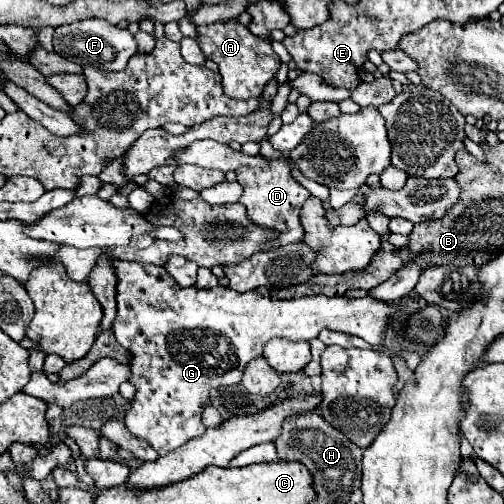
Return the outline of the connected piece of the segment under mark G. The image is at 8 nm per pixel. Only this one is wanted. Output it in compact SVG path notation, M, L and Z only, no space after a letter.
M113 262L113 270L115 270L115 276L117 276L117 318L113 322L113 334L117 338L117 342L127 348L133 358L129 362L129 368L131 368L131 376L129 376L129 382L135 386L137 394L131 402L131 410L125 414L125 426L127 430L149 442L157 452L159 456L175 450L177 446L183 446L187 440L195 438L195 436L201 436L207 428L203 426L201 422L201 410L205 404L209 404L209 392L213 388L221 388L221 386L231 386L231 384L239 384L241 382L241 376L243 376L243 368L247 362L251 362L253 358L259 358L263 356L263 348L267 344L267 340L271 338L285 338L285 340L293 340L293 342L299 342L299 340L313 340L317 338L317 334L321 330L337 330L337 332L345 332L345 334L353 334L353 336L359 336L363 338L365 342L369 344L381 344L381 338L383 338L383 330L387 326L387 318L395 312L395 308L391 304L385 304L385 302L379 302L379 300L373 300L369 296L365 298L345 298L345 296L335 296L335 298L329 298L329 296L311 296L311 298L295 298L295 300L277 300L277 298L271 298L271 296L261 296L257 294L255 290L249 290L249 292L235 292L231 288L223 288L223 286L215 286L215 288L197 288L197 286L189 286L189 288L177 288L177 282L173 278L169 278L169 274L165 272L163 266L153 266L153 264L139 264L139 262Z

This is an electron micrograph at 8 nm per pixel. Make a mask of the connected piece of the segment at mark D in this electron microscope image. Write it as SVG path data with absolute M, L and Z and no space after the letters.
M285 158L285 160L269 160L269 168L263 168L263 170L245 170L245 168L237 170L237 182L243 186L243 196L239 198L239 202L245 204L249 218L257 226L279 230L279 238L271 244L265 244L261 250L271 250L271 248L279 248L279 246L303 240L299 212L311 194L305 186L301 186L291 176L293 166L295 166L293 160Z

